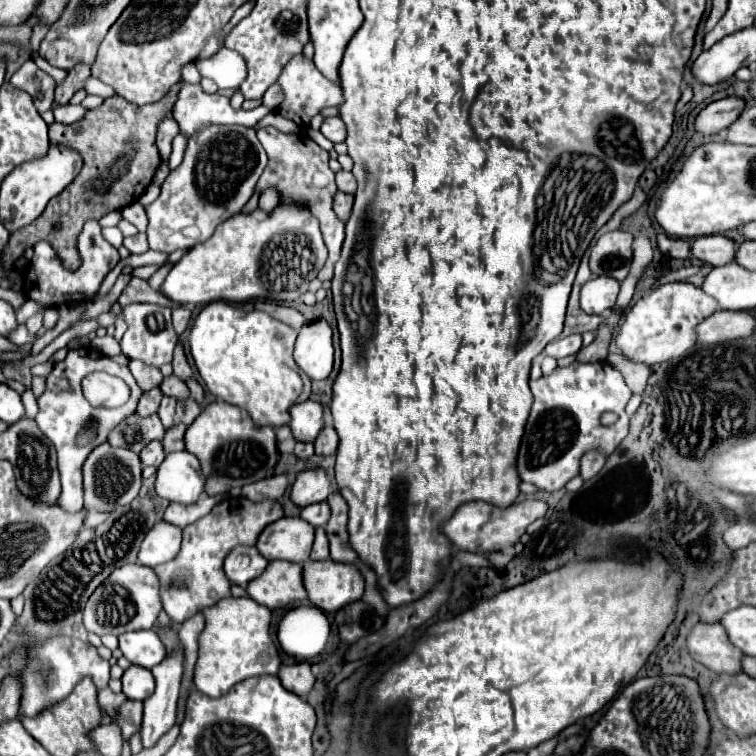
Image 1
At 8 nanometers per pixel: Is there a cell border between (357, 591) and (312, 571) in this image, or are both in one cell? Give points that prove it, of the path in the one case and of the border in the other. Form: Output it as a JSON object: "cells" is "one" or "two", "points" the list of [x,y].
{"cells":"one","points":[[357,587],[352,571]]}

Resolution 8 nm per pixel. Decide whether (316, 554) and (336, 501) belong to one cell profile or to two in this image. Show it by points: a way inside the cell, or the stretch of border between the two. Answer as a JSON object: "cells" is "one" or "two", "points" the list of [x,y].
{"cells":"two","points":[[324,527],[324,529],[326,530],[326,535],[330,546],[330,559]]}

